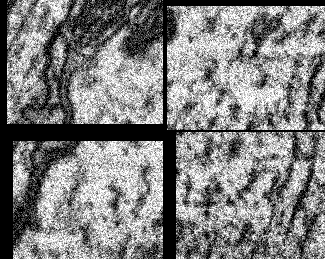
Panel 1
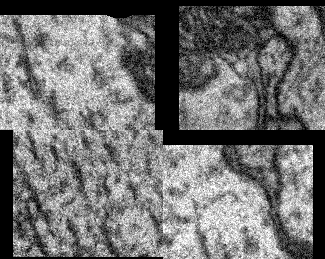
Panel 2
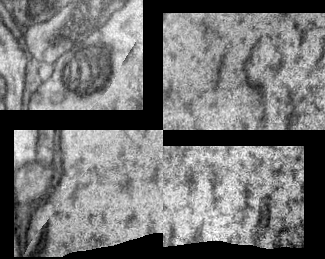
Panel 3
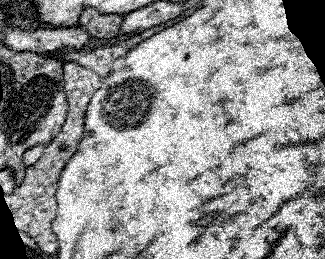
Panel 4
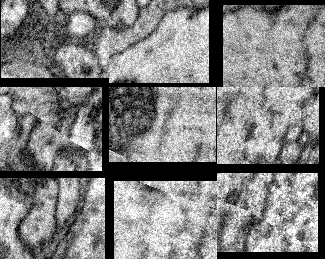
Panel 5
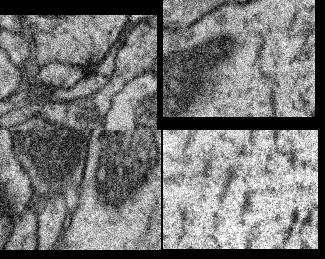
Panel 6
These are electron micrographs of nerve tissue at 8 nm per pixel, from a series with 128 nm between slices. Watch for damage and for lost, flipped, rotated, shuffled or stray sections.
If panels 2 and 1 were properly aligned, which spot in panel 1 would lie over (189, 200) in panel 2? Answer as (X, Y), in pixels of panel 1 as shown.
(113, 199)

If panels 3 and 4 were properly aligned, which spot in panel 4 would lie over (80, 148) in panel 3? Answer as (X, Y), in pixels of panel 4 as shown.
(159, 56)

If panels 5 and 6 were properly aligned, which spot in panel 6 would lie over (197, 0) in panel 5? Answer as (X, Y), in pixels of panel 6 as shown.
(185, 6)

